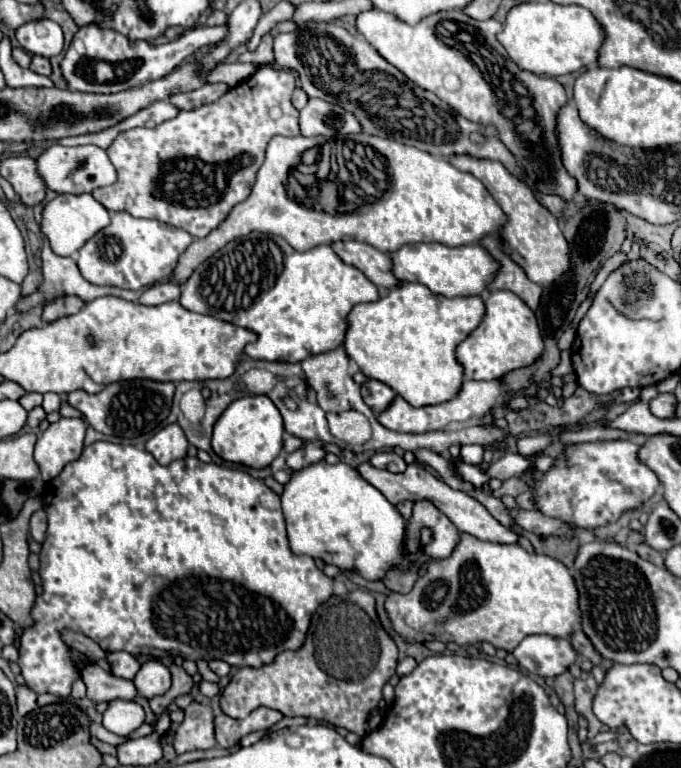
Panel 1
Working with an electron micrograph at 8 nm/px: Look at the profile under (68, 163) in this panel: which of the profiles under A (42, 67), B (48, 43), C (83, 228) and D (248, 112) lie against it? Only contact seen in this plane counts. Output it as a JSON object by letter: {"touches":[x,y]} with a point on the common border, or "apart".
{"A":"apart","B":"apart","C":{"touches":[73,194]},"D":{"touches":[115,171]}}

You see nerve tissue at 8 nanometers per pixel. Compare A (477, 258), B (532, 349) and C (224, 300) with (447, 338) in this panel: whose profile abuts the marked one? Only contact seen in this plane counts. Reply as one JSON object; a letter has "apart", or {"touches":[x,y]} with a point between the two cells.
{"A":{"touches":[440,293]},"B":{"touches":[465,338]},"C":{"touches":[349,312]}}

